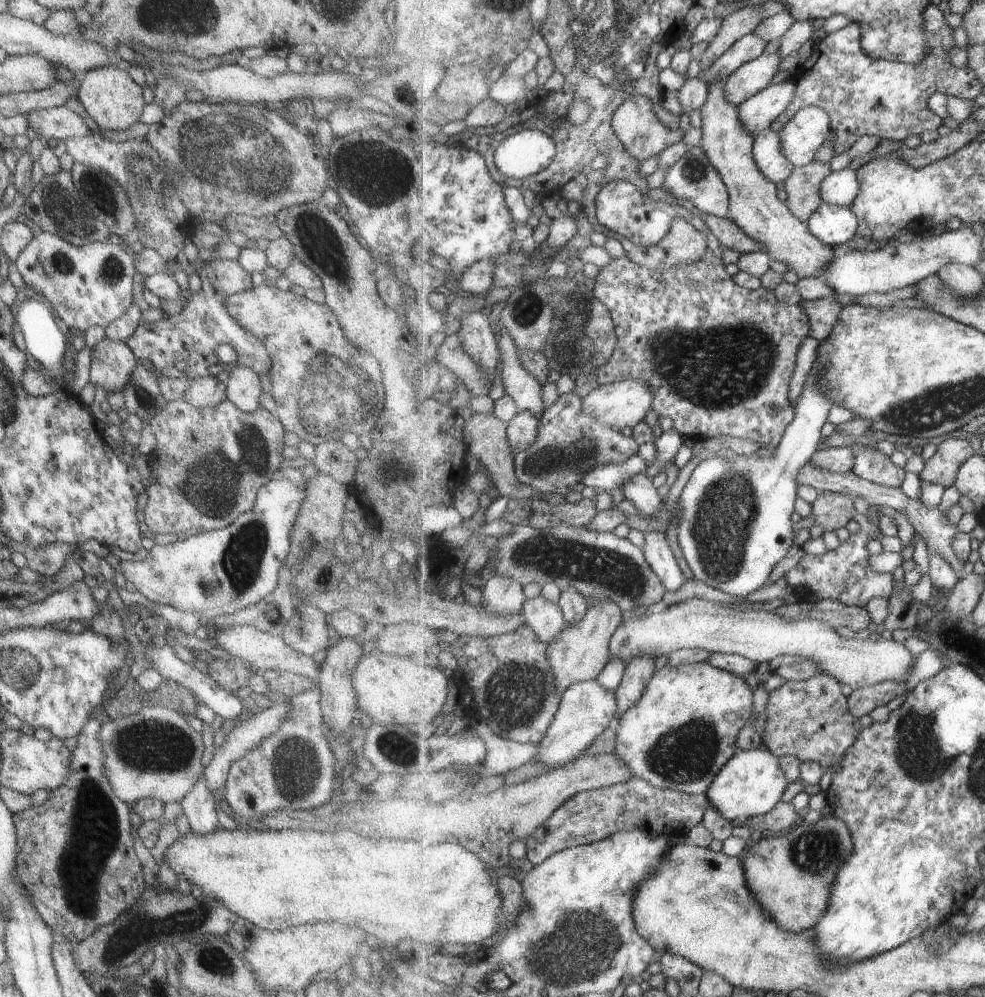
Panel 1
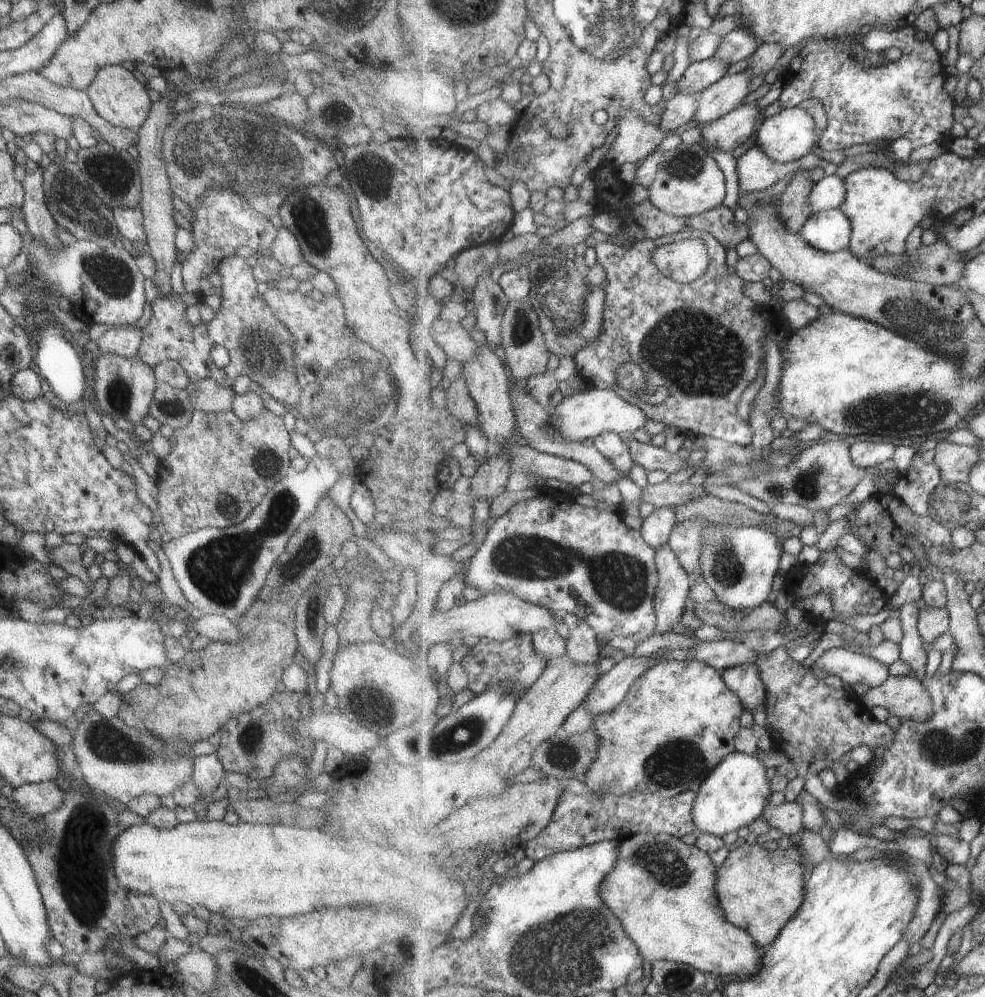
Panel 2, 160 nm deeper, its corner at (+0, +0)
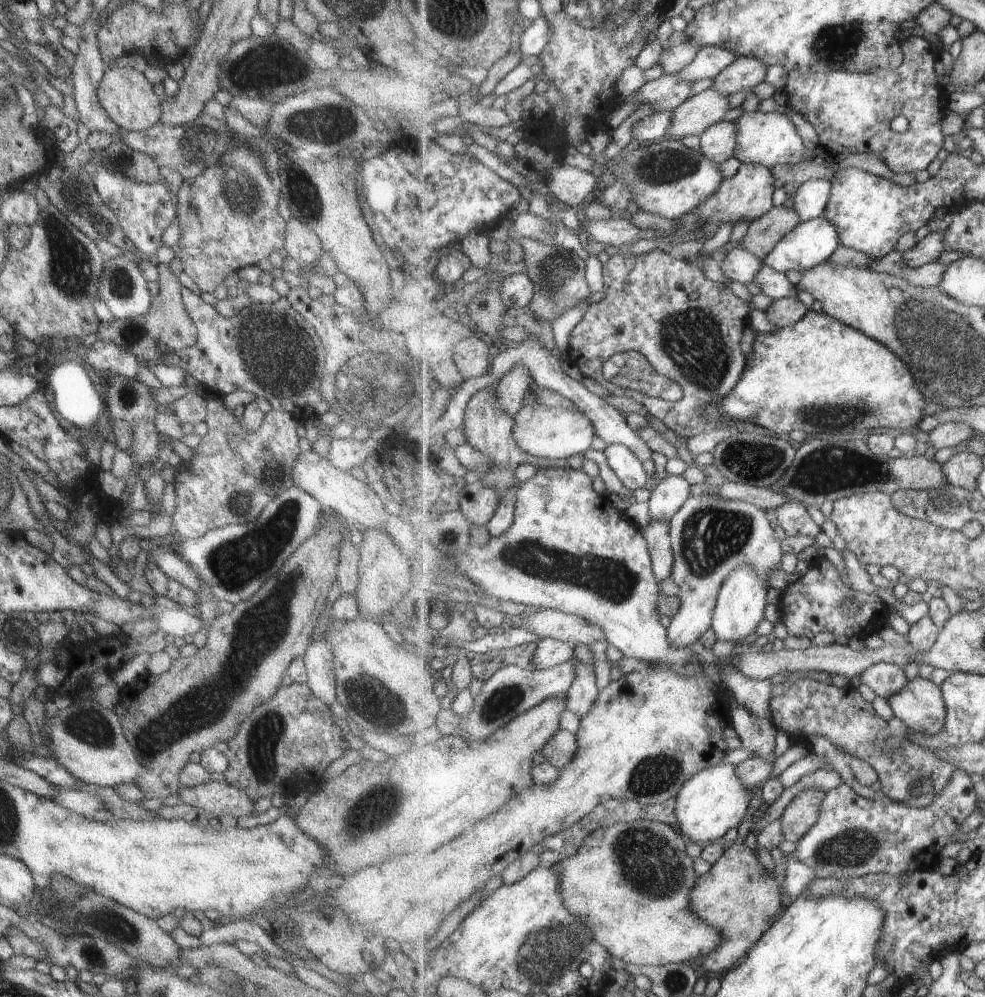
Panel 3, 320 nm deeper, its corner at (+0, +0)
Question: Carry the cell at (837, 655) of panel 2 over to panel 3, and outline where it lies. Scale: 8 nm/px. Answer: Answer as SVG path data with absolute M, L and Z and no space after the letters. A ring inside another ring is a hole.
M878 663L863 672L860 684L869 686L879 697L888 702L891 696L899 694L909 684L905 669L899 664Z

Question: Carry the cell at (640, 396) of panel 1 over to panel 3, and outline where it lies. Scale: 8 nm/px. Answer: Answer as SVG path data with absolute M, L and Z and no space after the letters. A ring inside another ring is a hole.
M531 395L525 400L523 408L515 414L515 421L514 436L519 448L537 458L568 459L574 454L590 450L590 441L595 436L595 428L581 408L576 405L573 410L541 406Z

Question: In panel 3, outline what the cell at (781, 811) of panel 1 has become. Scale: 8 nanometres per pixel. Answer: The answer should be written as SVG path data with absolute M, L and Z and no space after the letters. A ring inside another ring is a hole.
M817 786L798 792L796 799L788 804L779 818L789 839L798 841L807 833L807 830L811 830L811 826L817 822L821 804L827 794L828 792Z

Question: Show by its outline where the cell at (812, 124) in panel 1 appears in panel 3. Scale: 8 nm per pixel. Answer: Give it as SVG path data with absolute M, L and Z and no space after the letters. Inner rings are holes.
M743 111L736 122L739 128L739 140L737 140L737 150L734 155L741 164L759 164L770 168L786 164L793 165L802 162L810 152L797 126L783 114Z

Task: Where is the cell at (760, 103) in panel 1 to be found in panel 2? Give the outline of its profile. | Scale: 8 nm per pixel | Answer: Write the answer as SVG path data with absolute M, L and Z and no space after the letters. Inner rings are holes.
M753 103L740 106L719 120L701 128L701 138L710 150L733 152L741 144L745 144L751 136L755 136L759 109Z

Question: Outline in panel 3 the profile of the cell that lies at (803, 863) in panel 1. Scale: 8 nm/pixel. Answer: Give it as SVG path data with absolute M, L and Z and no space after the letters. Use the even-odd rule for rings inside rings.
M748 842L731 845L719 861L697 879L691 890L691 912L703 918L703 922L715 924L727 938L719 950L693 964L701 975L729 972L739 963L739 958L745 957L745 960L786 909L786 896L779 892L773 872L767 871L770 868L764 868L758 858L757 851Z

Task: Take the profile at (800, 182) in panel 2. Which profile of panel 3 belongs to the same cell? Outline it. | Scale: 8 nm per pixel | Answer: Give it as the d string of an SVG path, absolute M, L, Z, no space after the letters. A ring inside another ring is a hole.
M775 206L774 210L749 225L747 234L741 241L741 247L747 248L751 254L764 260L789 232L803 222L794 206Z

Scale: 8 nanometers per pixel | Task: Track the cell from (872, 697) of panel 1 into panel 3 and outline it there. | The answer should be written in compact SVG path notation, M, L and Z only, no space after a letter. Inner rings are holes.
M916 677L895 696L889 698L894 715L912 730L939 735L945 728L947 708L941 687L925 678Z

